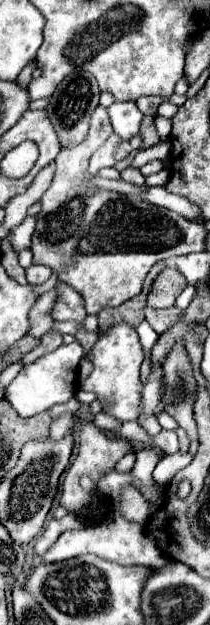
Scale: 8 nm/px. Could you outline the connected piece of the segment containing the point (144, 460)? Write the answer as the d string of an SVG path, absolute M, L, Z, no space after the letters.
M143 448L143 450L139 450L135 456L137 456L137 462L135 462L131 474L133 474L133 478L137 480L137 484L141 486L143 496L151 502L153 498L157 498L157 492L155 488L153 488L153 484L156 483L151 474L153 474L157 462L159 462L159 456L155 456L155 450L153 450L153 448Z

